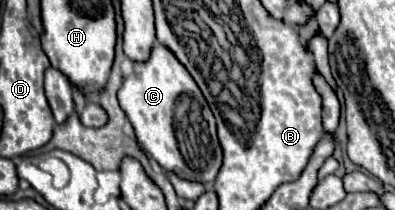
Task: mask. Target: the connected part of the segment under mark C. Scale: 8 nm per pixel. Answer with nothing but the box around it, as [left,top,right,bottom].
[119,42,221,184]

